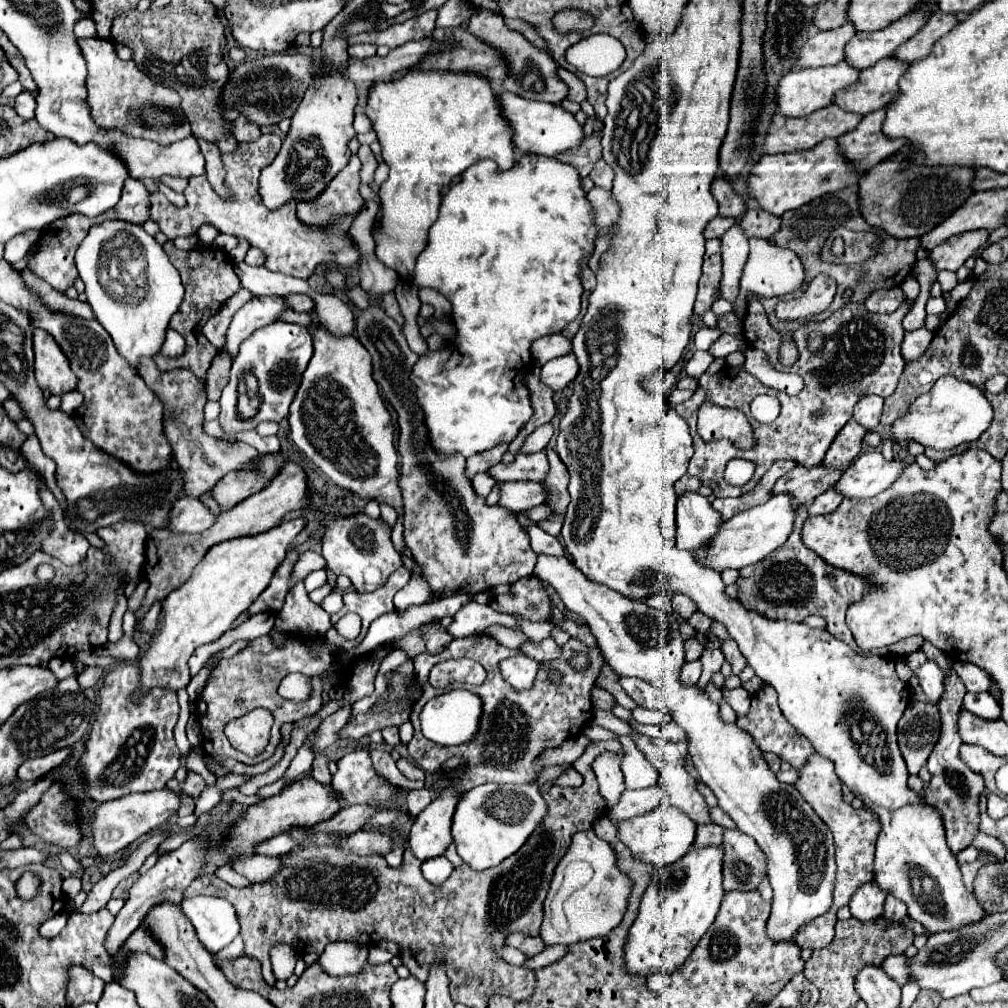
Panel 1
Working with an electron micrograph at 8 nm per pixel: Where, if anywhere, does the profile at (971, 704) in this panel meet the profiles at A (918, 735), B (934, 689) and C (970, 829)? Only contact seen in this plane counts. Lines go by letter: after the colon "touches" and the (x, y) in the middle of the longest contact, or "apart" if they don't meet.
A: apart
B: apart
C: touches (962, 698)

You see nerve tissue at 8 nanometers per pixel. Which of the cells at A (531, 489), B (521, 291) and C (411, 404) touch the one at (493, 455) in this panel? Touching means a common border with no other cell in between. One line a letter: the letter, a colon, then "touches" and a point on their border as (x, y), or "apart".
A: apart
B: touches (488, 448)
C: touches (466, 470)

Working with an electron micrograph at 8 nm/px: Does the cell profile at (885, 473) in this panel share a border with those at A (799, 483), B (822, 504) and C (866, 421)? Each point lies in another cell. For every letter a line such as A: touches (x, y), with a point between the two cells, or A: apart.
A: touches (840, 476)
B: touches (839, 491)
C: apart

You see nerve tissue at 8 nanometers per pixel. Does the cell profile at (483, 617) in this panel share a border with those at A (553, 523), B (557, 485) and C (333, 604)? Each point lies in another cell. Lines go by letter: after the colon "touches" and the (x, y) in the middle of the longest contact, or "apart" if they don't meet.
A: apart
B: apart
C: apart

